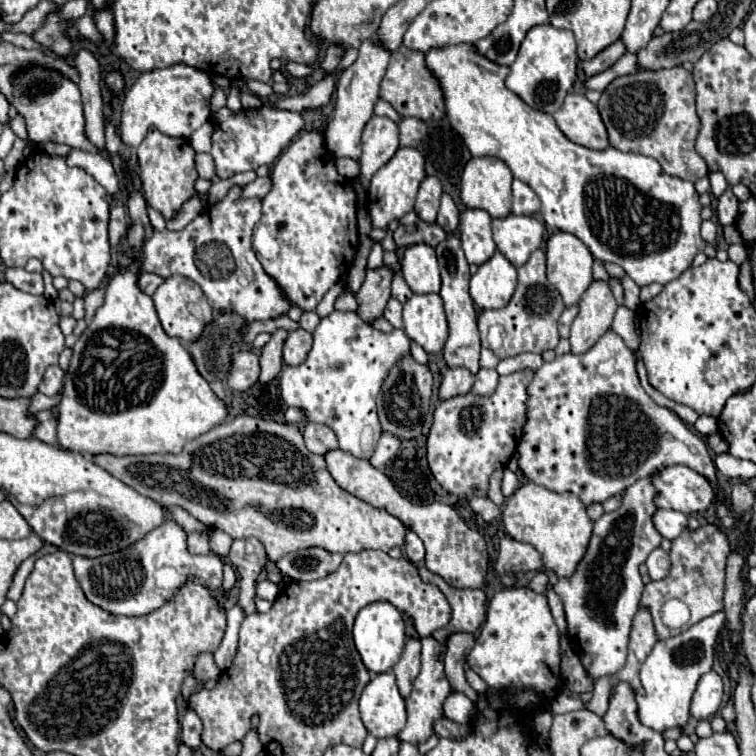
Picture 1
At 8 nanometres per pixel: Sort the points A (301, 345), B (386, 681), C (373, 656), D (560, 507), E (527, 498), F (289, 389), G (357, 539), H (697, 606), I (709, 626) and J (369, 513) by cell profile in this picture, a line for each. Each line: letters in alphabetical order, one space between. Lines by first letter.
A
B
C
D E
F
G J
H
I

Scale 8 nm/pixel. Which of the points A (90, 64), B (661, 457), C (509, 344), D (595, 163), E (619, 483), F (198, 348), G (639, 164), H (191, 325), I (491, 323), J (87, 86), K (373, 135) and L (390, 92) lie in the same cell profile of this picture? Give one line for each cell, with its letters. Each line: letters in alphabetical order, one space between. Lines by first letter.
A J
B E
C I
D G
F
H
K
L

